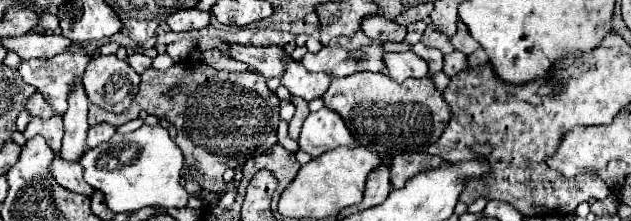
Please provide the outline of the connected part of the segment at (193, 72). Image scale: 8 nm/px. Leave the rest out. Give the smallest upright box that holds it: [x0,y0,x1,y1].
[88,61,278,193]

